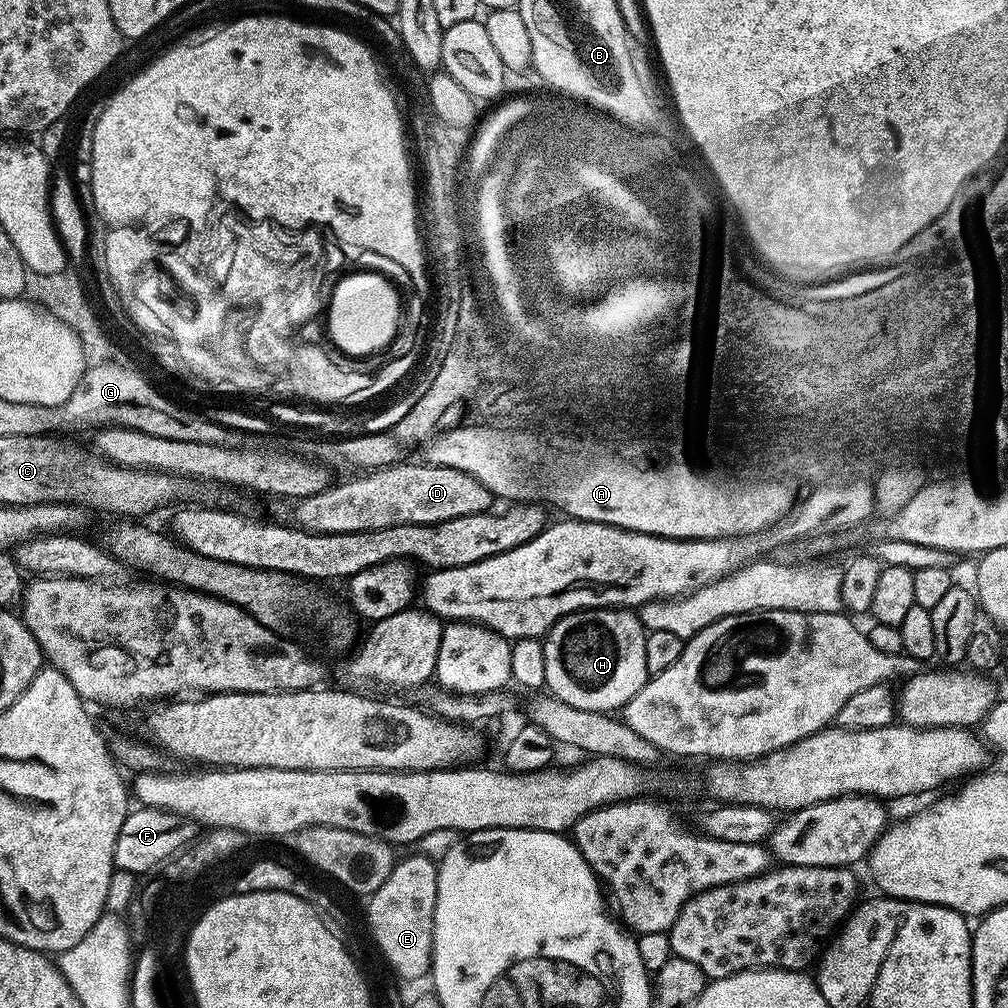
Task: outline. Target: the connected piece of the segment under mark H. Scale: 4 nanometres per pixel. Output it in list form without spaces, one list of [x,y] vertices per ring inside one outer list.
[[[587,608],[584,612],[571,612],[569,616],[564,616],[554,625],[554,627],[543,637],[542,643],[544,653],[546,654],[546,688],[551,695],[557,700],[566,702],[570,706],[578,706],[578,710],[594,710],[595,712],[615,713],[617,710],[623,709],[626,702],[630,702],[630,698],[634,698],[634,694],[638,694],[638,690],[642,690],[642,686],[650,678],[648,667],[646,666],[646,642],[644,641],[646,629],[640,623],[640,617],[635,611],[625,610],[622,608]]]

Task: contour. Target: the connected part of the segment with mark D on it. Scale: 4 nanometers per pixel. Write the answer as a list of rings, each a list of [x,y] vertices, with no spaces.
[[[410,463],[372,470],[359,475],[358,480],[297,499],[295,523],[309,532],[365,532],[394,524],[442,524],[493,507],[494,495],[478,477],[458,469]]]

